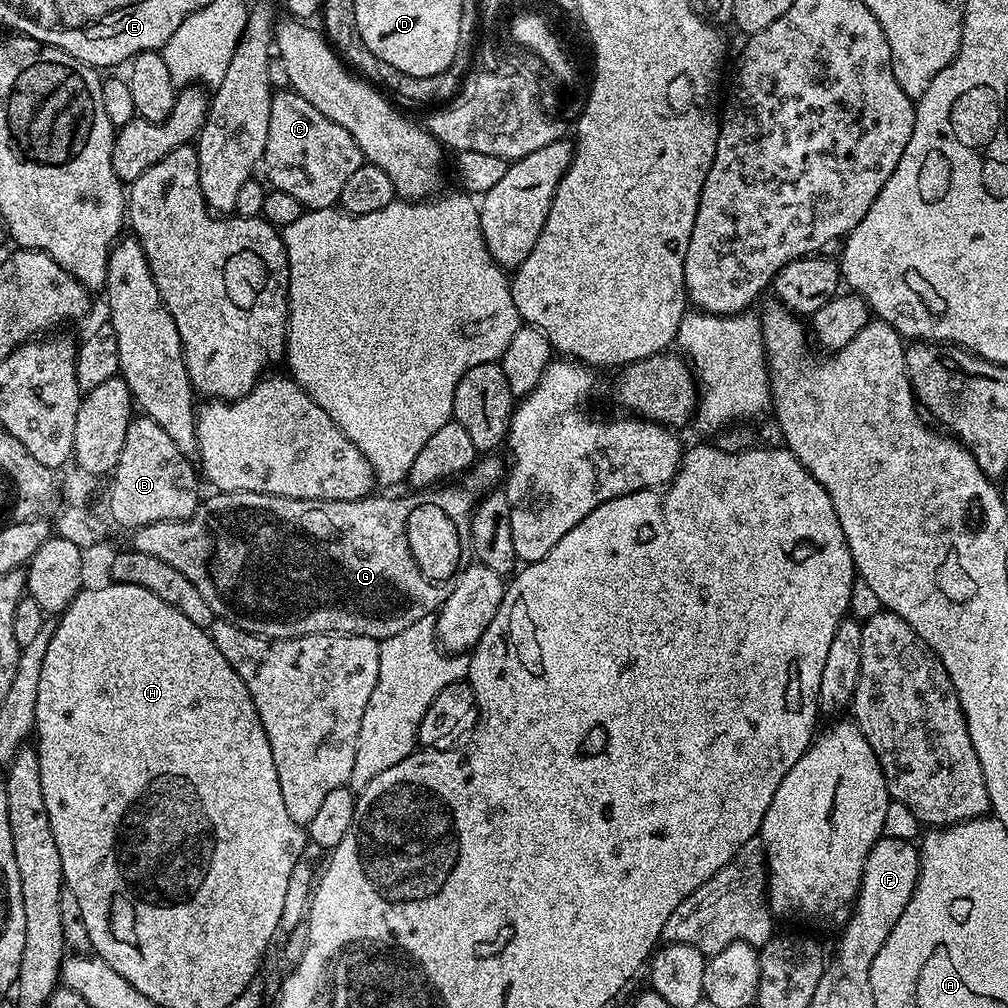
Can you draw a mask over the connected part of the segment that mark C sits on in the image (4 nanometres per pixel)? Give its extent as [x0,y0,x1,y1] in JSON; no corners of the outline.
[262,90,366,210]

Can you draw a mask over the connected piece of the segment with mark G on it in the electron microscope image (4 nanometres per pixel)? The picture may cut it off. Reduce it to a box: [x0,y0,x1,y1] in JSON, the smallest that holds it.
[131,454,506,640]

